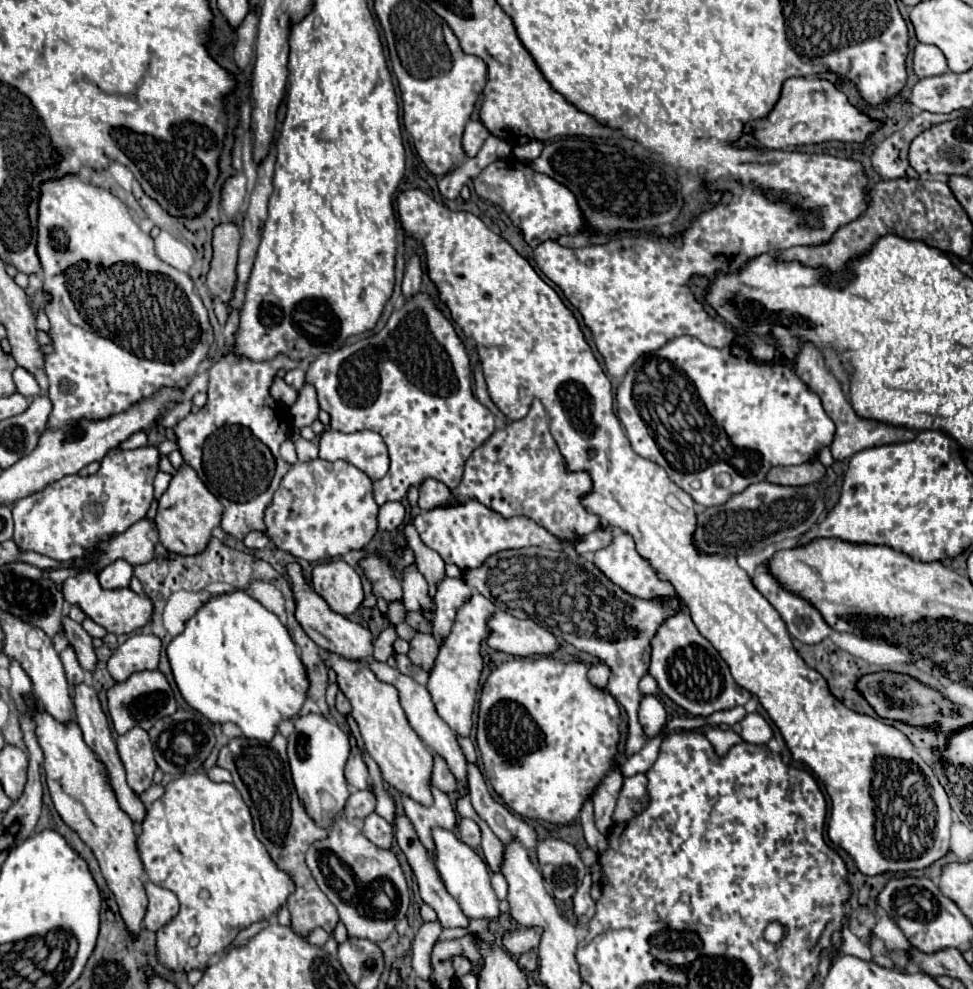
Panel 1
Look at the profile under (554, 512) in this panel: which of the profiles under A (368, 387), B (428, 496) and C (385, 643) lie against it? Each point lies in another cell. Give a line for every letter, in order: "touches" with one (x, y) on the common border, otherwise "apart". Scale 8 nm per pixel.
A: touches (469, 456)
B: touches (457, 495)
C: apart

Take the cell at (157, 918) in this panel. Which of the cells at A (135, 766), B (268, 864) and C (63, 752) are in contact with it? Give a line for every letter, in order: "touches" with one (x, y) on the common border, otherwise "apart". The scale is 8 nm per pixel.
A: apart
B: touches (175, 896)
C: touches (147, 903)

